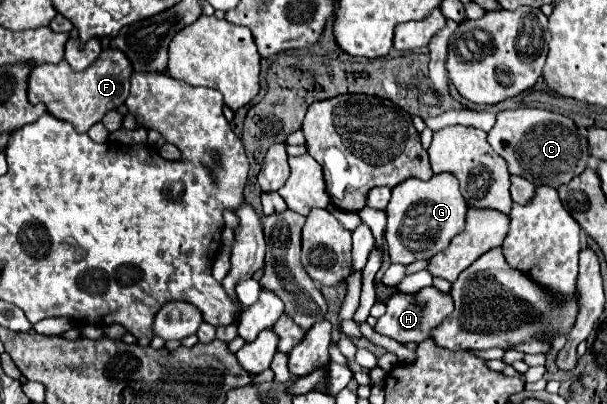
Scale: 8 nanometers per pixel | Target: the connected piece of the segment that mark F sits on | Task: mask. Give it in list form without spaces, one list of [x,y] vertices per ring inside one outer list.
[[[108,48],[102,50],[98,60],[82,72],[70,70],[64,60],[58,64],[36,66],[34,70],[30,70],[28,76],[28,100],[32,104],[42,102],[48,114],[52,114],[54,118],[70,122],[78,132],[88,132],[88,128],[100,122],[108,110],[116,110],[126,102],[130,90],[130,76],[132,70],[128,58],[120,50]]]

